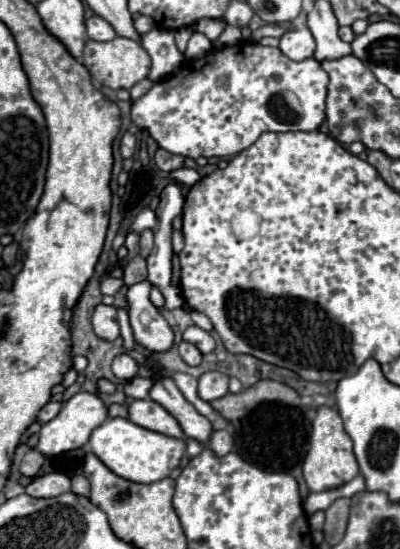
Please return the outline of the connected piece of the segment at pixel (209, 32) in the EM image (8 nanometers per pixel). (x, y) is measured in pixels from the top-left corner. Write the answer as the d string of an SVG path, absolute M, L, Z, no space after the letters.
M201 19L195 23L195 29L199 33L203 33L211 43L217 41L217 37L223 33L225 27L227 27L227 23L223 19Z

